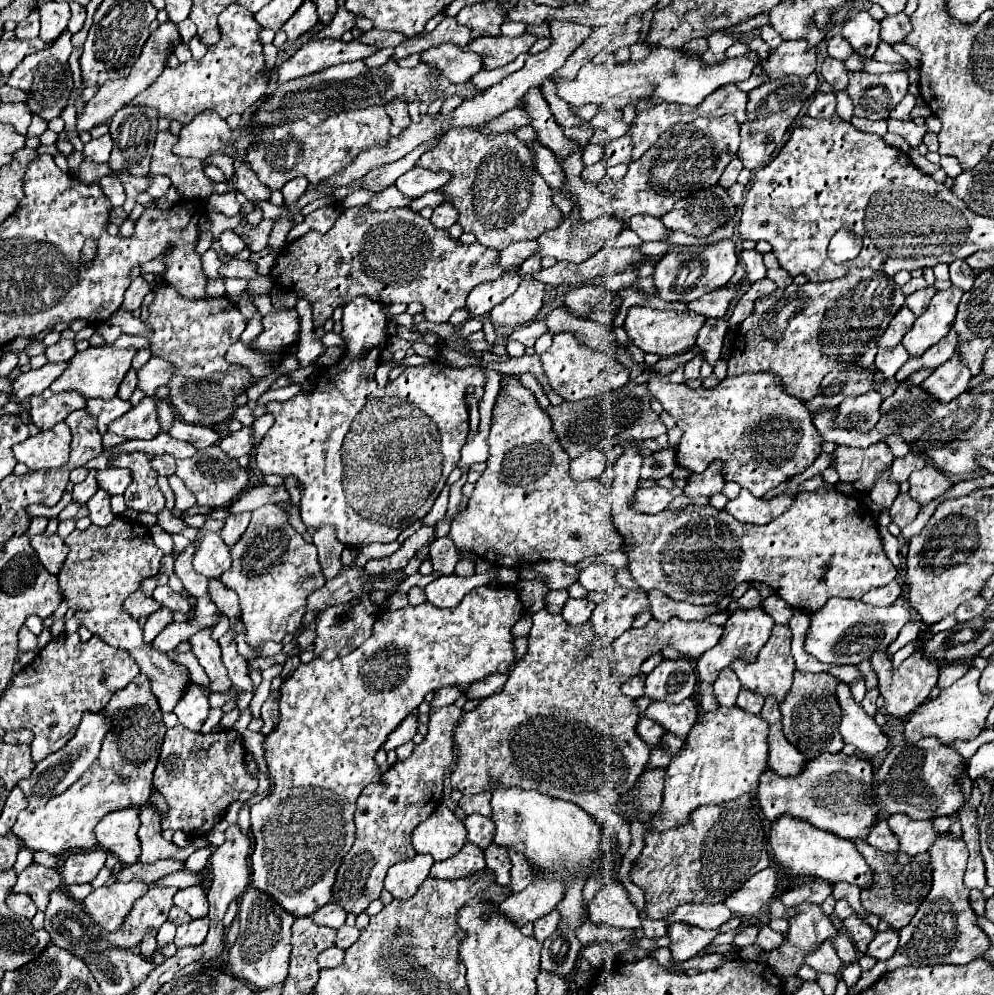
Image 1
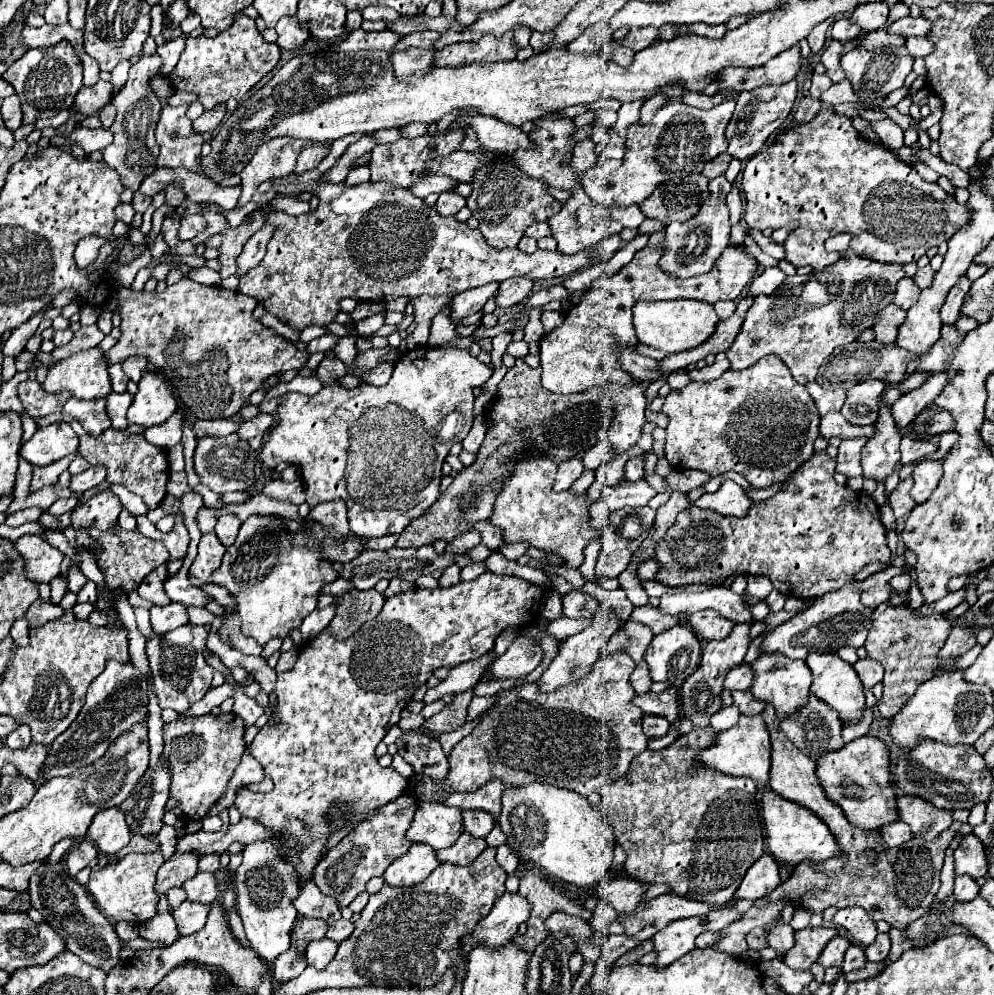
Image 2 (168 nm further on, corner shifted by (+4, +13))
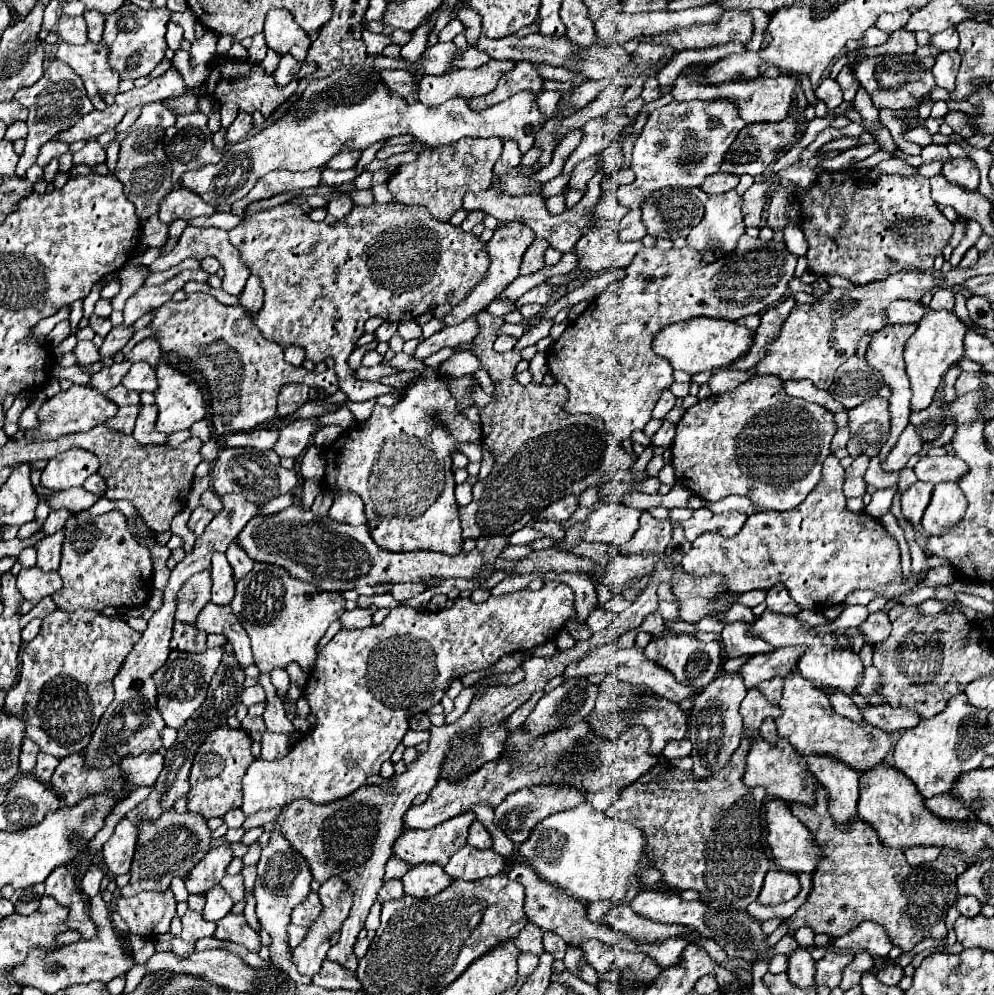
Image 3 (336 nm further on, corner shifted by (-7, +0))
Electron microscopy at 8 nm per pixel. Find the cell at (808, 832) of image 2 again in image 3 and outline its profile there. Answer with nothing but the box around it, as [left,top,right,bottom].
[765,800,821,874]

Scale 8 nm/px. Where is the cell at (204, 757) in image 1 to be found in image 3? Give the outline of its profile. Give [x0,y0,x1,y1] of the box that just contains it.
[187,726,255,818]

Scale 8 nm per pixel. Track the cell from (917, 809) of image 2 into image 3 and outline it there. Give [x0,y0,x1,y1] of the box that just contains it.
[925,794,969,820]

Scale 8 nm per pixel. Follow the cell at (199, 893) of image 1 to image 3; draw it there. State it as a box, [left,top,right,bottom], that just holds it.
[203,884,233,922]

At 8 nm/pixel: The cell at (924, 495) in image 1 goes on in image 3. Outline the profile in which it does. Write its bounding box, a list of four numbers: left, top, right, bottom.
[921,482,967,536]

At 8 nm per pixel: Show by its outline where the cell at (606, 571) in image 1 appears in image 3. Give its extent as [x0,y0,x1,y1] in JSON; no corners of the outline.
[619,512,673,554]

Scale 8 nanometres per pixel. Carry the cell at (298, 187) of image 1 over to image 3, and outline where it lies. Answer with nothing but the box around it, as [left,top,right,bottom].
[325,150,361,170]

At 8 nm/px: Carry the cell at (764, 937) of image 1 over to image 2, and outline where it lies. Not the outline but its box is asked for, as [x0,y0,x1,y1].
[766,921,794,955]

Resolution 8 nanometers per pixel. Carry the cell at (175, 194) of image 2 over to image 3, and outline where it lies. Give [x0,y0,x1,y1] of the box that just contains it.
[162,219,187,253]

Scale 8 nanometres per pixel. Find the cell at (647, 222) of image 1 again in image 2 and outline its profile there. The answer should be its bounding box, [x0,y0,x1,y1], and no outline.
[610,205,646,229]

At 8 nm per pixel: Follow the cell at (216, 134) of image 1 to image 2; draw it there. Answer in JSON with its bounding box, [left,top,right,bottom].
[192,105,226,133]

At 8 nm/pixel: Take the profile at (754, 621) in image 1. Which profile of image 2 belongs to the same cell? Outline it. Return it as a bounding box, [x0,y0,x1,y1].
[680,623,752,727]

